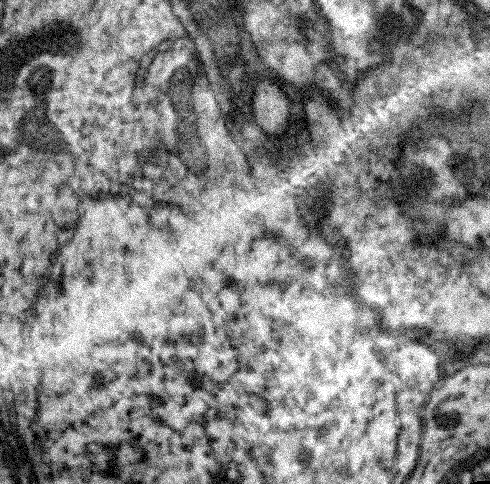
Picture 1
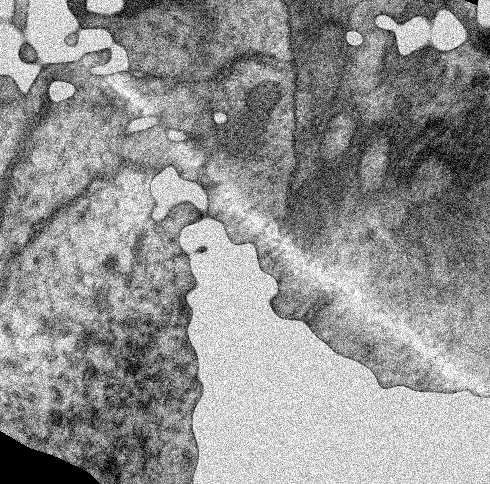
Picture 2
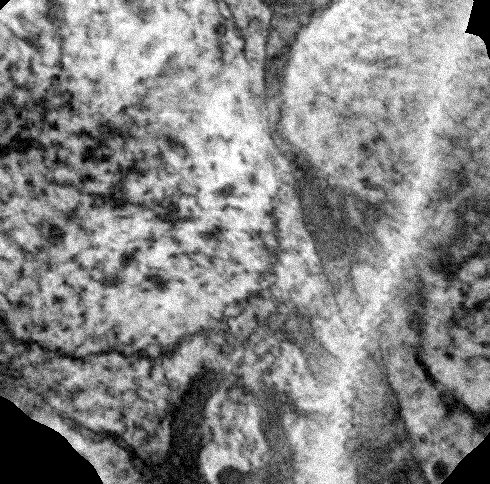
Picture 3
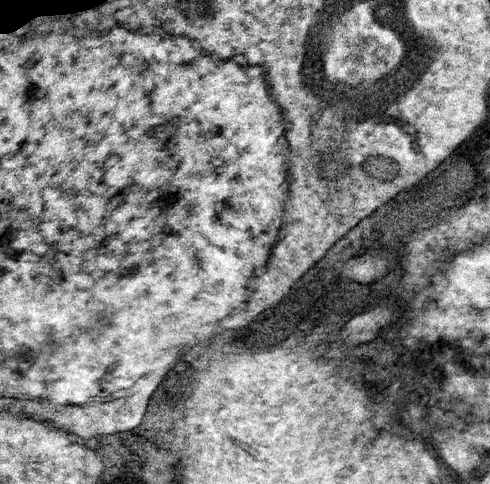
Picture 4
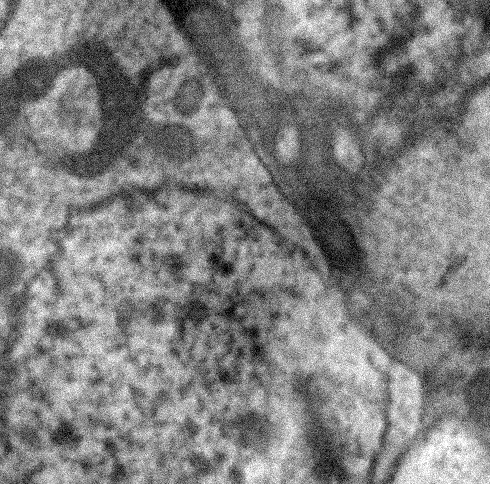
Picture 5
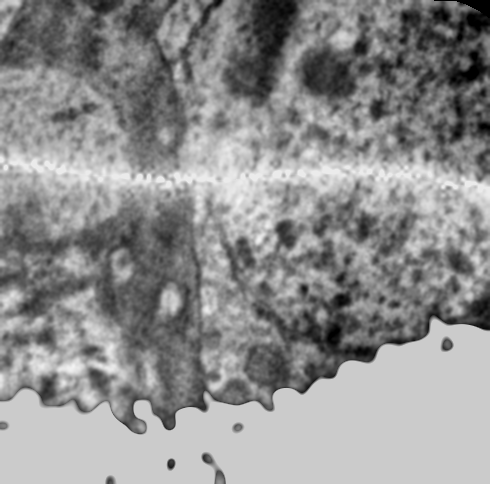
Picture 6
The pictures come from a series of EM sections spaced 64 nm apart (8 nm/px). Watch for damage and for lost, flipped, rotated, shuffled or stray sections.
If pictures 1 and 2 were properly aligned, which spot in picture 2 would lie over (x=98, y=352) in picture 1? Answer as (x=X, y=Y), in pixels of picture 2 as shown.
(x=62, y=303)

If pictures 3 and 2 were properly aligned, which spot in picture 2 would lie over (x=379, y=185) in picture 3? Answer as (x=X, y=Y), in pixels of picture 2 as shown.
(x=379, y=229)

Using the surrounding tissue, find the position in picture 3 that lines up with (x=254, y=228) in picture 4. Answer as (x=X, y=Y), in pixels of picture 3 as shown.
(x=256, y=241)

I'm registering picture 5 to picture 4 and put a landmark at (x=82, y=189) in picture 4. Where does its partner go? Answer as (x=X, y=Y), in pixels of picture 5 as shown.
(x=163, y=386)

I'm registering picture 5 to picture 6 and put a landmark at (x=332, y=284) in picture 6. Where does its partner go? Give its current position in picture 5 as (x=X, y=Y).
(x=156, y=246)

